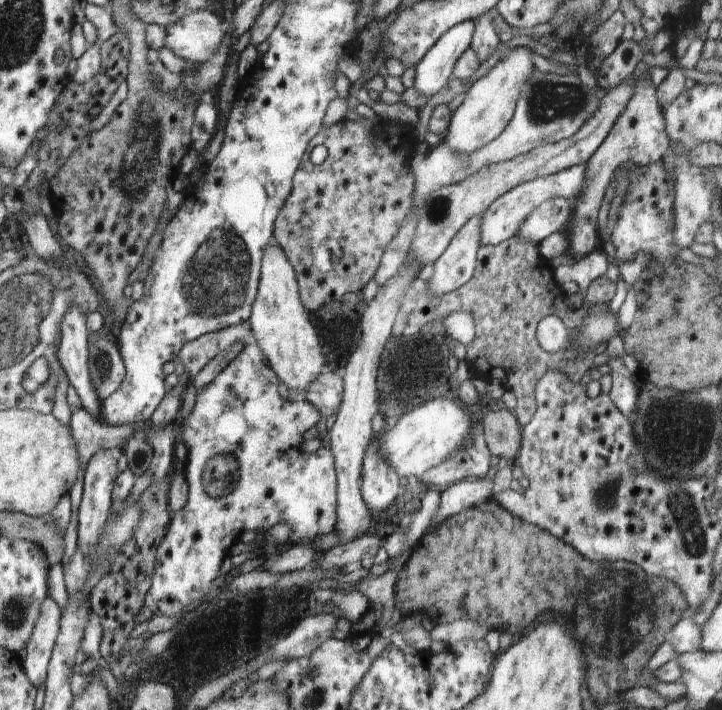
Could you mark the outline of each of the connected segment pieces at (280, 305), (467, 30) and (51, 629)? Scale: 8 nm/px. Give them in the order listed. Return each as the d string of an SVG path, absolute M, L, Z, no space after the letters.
M274 241L263 250L258 290L247 321L253 341L264 353L279 382L284 382L289 389L297 390L301 397L305 388L326 368L325 356L309 313L302 304L295 270Z
M475 20L455 24L438 38L432 48L428 49L428 52L422 57L422 60L415 66L415 83L413 86L418 92L426 94L430 98L446 84L446 81L453 74L453 64L457 61L457 58L460 58L460 55L465 50L470 49L474 29Z
M46 597L35 620L33 633L25 646L26 658L22 661L24 674L36 688L39 684L44 684L47 666L59 633L60 619L58 605L51 597Z

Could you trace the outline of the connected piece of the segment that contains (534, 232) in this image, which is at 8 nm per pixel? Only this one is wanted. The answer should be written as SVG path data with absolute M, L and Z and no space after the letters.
M562 197L545 200L530 211L515 236L525 241L540 243L546 236L562 230L569 223L572 202Z

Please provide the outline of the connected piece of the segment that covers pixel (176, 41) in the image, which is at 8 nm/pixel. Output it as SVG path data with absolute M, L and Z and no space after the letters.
M197 10L186 13L176 24L166 27L164 44L174 54L184 58L189 64L203 63L217 51L223 38L223 21L209 10Z

